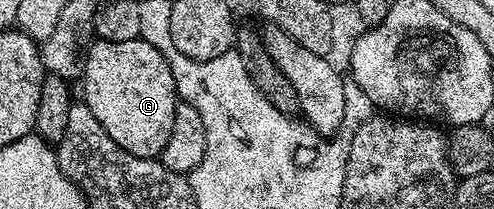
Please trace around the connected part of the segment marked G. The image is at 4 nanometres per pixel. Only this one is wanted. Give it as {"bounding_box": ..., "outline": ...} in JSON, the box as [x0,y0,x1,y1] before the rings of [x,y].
{"bounding_box":[82,37,178,159],"outline":[[[141,37],[122,43],[96,40],[84,55],[83,82],[82,100],[98,116],[98,124],[110,132],[110,140],[139,158],[159,159],[174,128],[178,101],[166,56]]]}

